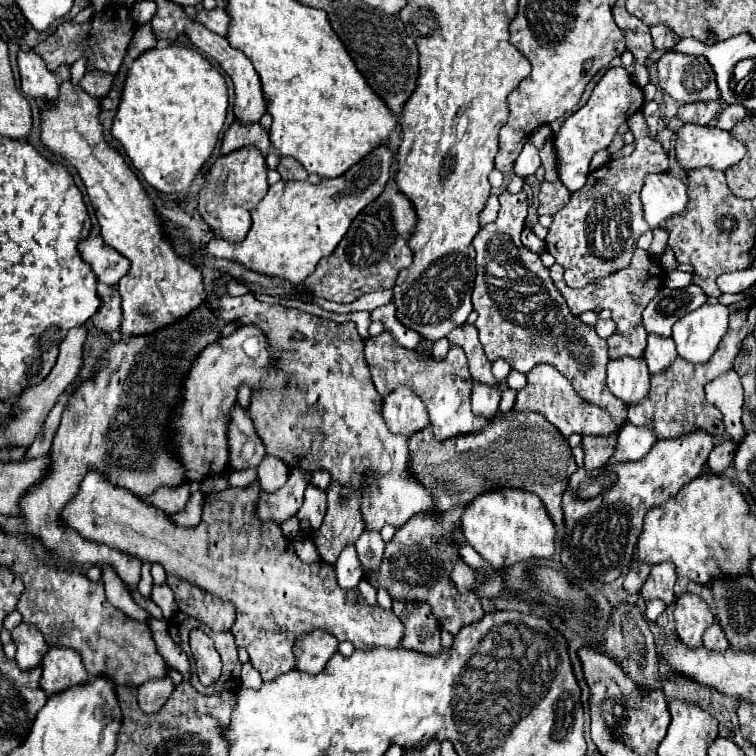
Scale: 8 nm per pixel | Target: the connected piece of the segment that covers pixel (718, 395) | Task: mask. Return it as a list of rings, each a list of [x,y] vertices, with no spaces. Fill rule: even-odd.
[[[727,370],[721,378],[715,378],[705,386],[707,400],[723,412],[727,432],[735,442],[741,442],[745,432],[741,426],[741,406],[743,406],[743,386],[735,370]]]

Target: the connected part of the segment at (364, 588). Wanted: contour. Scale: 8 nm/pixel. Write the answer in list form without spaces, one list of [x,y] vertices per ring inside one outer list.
[[[361,580],[359,582],[359,592],[361,592],[361,596],[371,604],[371,606],[377,606],[377,590],[369,584],[369,580]]]

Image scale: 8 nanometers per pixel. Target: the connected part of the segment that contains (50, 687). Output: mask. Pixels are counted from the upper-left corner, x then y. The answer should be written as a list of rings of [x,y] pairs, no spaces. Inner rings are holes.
[[[49,648],[43,658],[41,688],[51,696],[73,684],[83,684],[89,680],[85,664],[81,664],[81,654],[73,648]]]

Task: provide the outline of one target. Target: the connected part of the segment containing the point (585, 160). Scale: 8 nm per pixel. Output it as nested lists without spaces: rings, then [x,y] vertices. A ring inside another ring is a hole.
[[[623,66],[605,72],[605,76],[595,86],[587,104],[579,108],[575,114],[571,114],[561,126],[561,130],[555,134],[555,150],[559,160],[557,170],[561,182],[567,186],[569,192],[577,192],[581,190],[581,186],[585,186],[585,178],[591,172],[589,164],[595,152],[609,148],[619,126],[625,124],[643,106],[645,106],[643,90],[633,82],[633,76]]]

